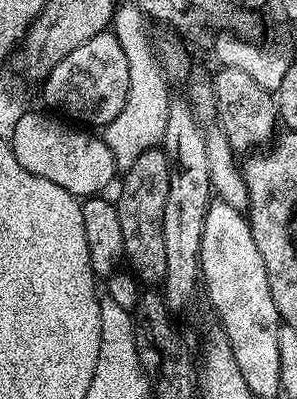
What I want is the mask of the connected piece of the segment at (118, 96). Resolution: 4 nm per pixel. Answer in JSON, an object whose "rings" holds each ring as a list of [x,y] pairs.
{"rings":[[[102,32],[79,44],[61,63],[55,64],[44,80],[44,89],[50,111],[90,127],[97,126],[93,128],[104,128],[123,108],[128,90],[127,58],[116,35]]]}

